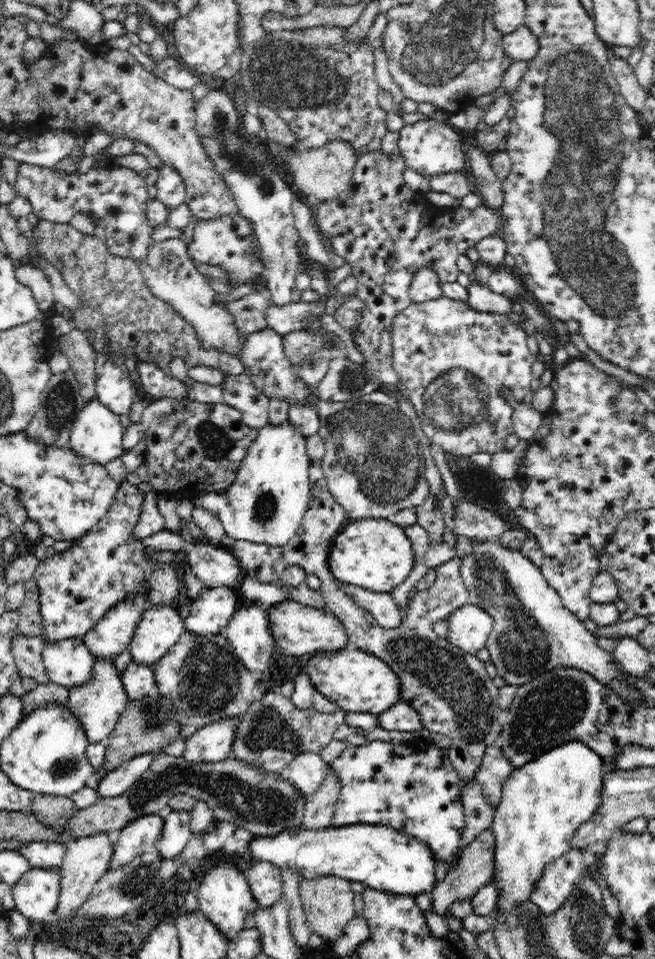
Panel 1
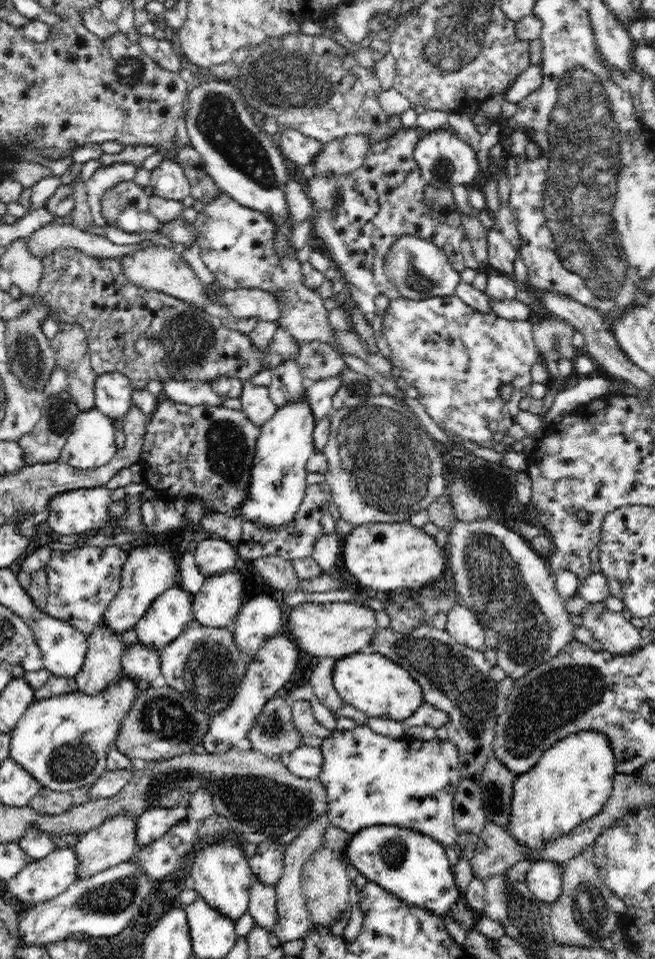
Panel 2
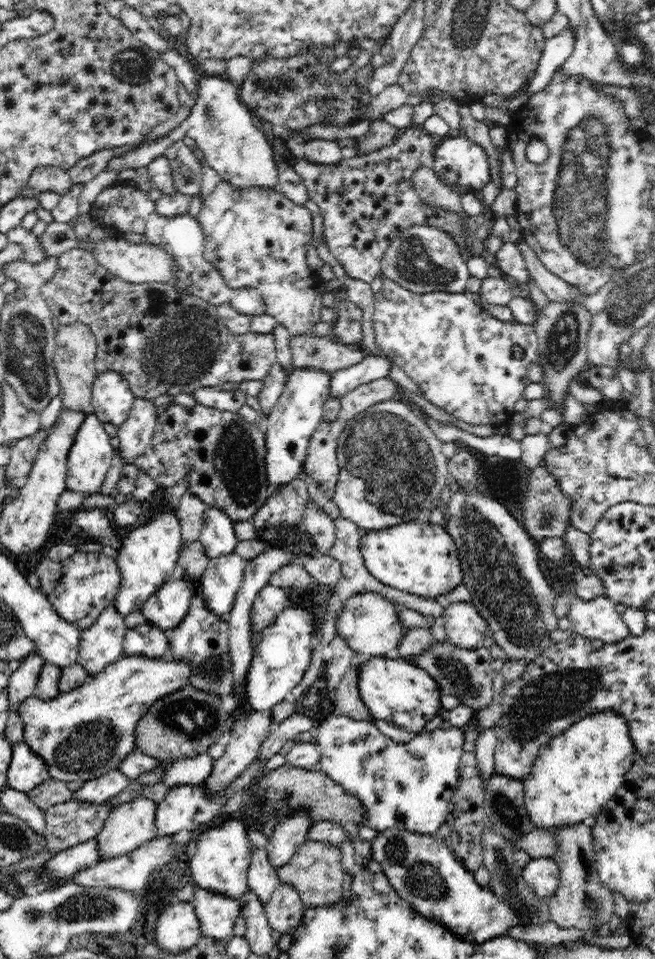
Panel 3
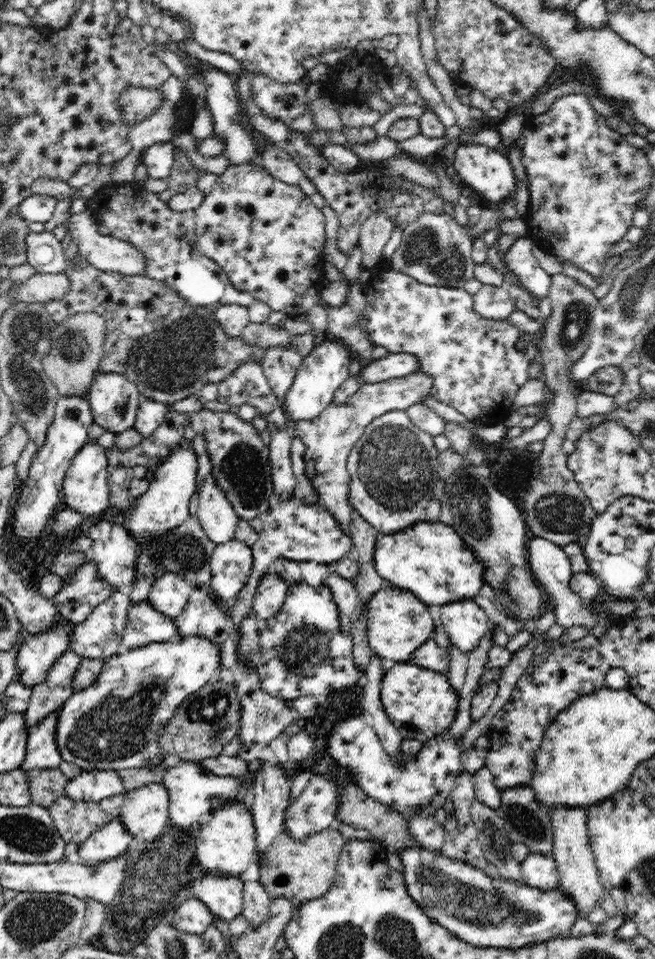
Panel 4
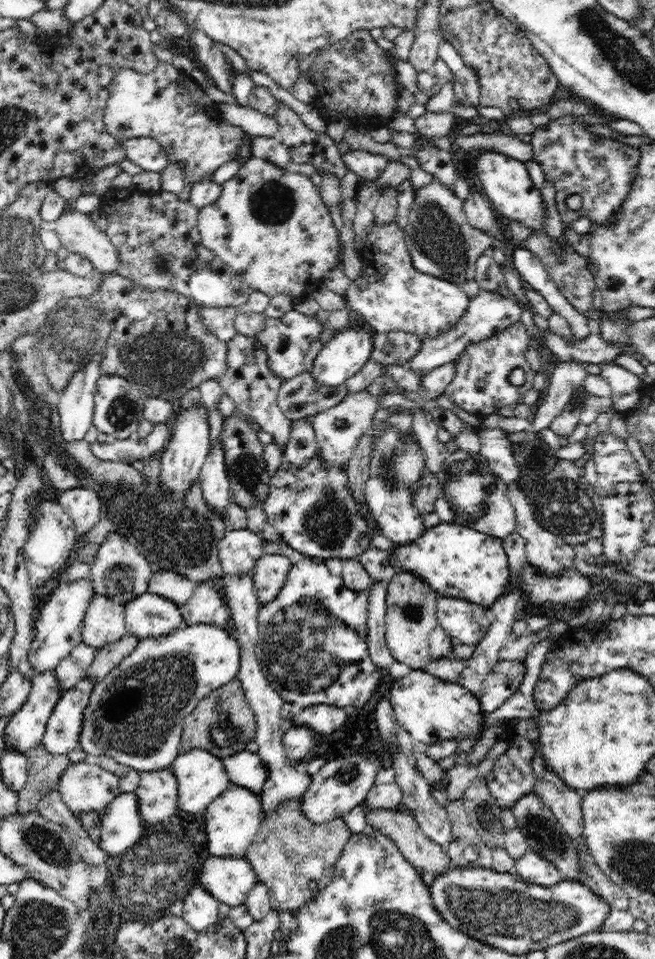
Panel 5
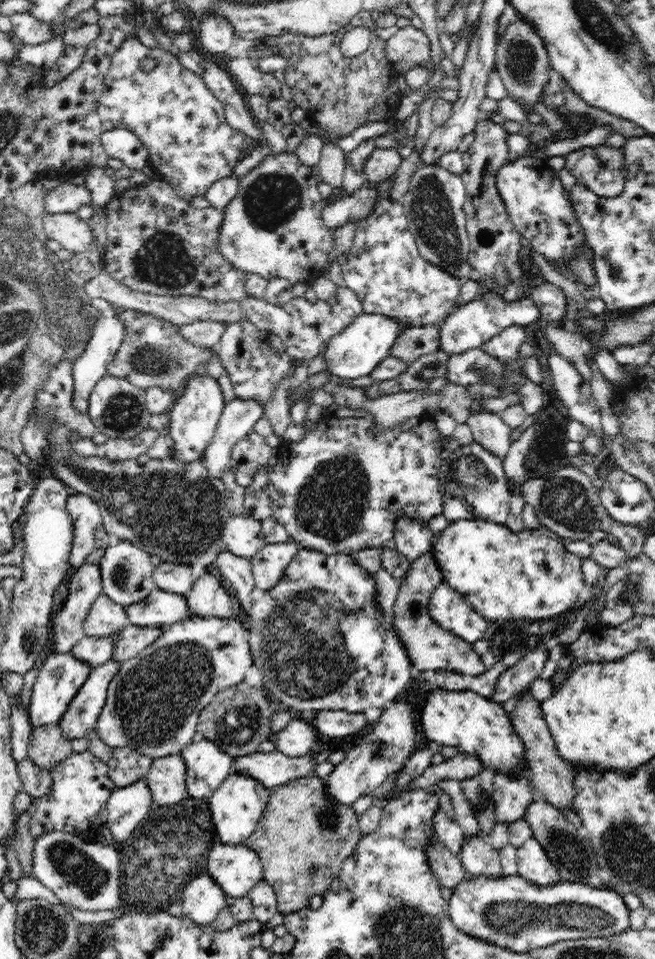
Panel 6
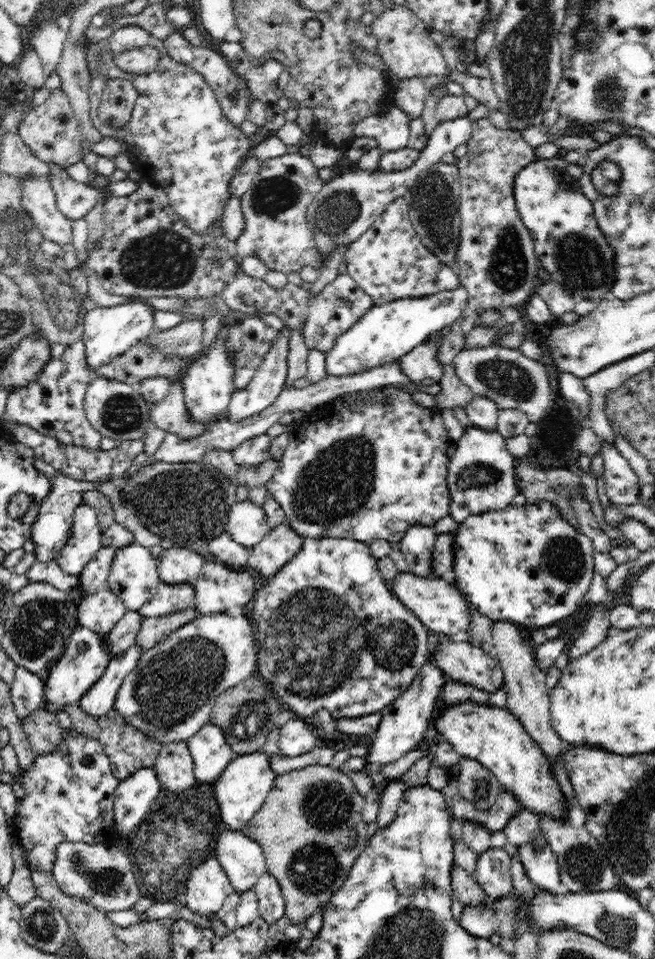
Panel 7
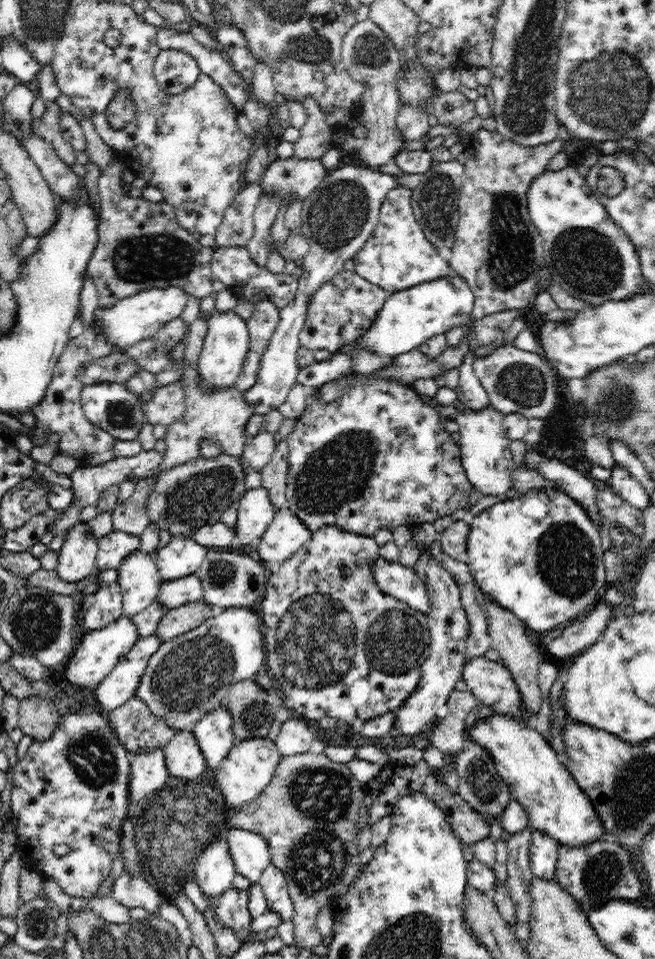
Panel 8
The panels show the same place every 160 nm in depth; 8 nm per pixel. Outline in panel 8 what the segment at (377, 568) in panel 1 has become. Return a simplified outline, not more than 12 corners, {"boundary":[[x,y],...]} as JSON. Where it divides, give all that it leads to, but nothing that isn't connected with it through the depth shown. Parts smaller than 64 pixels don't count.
{"boundary":[[534,489],[474,515],[466,564],[543,633],[605,588],[580,503]]}

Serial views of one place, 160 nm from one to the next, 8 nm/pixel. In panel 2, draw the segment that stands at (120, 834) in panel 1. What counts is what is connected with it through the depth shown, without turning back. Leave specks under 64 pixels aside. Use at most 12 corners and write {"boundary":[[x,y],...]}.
{"boundary":[[154,807],[136,820],[137,850],[160,840],[186,807]]}

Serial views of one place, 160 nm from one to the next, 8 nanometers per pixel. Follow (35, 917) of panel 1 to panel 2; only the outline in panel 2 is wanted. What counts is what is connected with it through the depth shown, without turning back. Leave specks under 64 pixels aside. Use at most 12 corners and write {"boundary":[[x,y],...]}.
{"boundary":[[52,851],[3,883],[35,905],[76,879],[76,851]]}

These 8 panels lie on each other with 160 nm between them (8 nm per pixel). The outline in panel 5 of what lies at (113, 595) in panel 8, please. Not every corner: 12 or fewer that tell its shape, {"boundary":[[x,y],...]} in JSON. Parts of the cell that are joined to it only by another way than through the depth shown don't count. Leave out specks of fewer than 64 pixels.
{"boundary":[[94,595],[81,643],[98,650],[127,634],[124,603]]}

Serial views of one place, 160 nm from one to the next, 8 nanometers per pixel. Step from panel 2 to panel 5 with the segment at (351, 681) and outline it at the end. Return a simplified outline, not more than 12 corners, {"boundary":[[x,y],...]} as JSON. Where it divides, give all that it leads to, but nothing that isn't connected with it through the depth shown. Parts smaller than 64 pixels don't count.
{"boundary":[[424,669],[392,677],[396,722],[423,747],[476,736],[479,698]]}

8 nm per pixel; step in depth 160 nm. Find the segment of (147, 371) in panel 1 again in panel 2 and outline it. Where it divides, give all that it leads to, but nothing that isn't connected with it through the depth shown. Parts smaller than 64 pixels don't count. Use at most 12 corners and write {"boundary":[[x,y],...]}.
{"boundary":[[160,380],[161,392],[190,406],[222,404],[210,383]]}

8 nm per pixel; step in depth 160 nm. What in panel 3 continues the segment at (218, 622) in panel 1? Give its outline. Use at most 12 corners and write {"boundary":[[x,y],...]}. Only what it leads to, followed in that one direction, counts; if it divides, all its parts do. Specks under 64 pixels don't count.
{"boundary":[[235,552],[208,563],[200,596],[214,615],[232,611],[247,562]]}

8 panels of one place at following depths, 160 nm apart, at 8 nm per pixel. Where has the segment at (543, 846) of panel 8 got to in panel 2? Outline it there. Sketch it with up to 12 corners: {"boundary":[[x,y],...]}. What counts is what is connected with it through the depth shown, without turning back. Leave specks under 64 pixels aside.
{"boundary":[[538,859],[524,882],[545,904],[561,895],[563,865]]}

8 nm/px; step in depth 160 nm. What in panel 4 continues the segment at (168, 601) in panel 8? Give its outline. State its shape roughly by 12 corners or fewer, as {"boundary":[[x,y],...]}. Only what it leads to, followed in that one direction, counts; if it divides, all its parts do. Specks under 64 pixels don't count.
{"boundary":[[147,600],[128,608],[123,649],[178,642]]}

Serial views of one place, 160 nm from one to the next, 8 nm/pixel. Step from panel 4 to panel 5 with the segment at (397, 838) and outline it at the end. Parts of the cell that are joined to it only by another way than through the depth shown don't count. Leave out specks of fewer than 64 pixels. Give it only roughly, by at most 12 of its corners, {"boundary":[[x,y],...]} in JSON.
{"boundary":[[396,804],[371,808],[366,824],[380,831],[414,867],[430,874],[452,868],[446,848]]}

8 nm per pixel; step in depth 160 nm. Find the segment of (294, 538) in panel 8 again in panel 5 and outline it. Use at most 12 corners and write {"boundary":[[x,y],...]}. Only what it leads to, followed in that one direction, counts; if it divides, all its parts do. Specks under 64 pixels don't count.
{"boundary":[[264,554],[253,581],[262,606],[284,587],[291,561]]}

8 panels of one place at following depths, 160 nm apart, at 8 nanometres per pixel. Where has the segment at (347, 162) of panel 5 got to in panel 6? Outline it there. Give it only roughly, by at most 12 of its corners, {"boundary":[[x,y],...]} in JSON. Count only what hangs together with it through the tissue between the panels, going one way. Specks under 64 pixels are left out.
{"boundary":[[377,147],[362,174],[375,184],[391,177],[402,162],[397,150]]}

